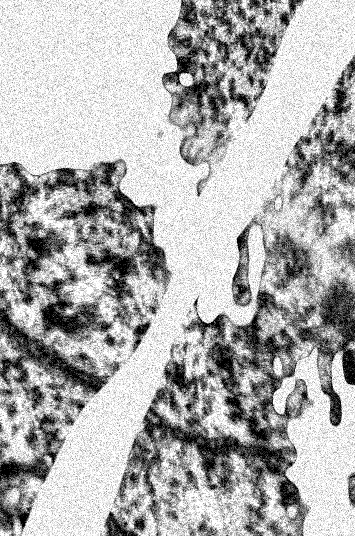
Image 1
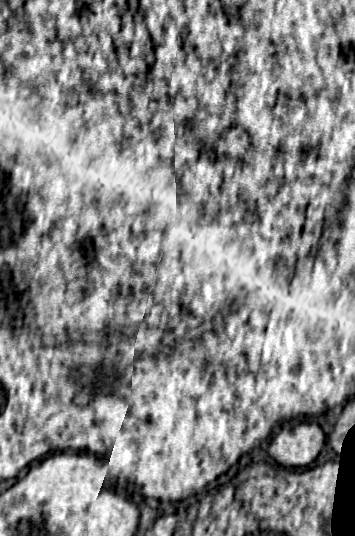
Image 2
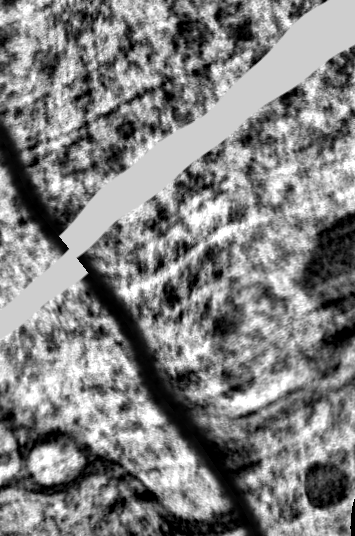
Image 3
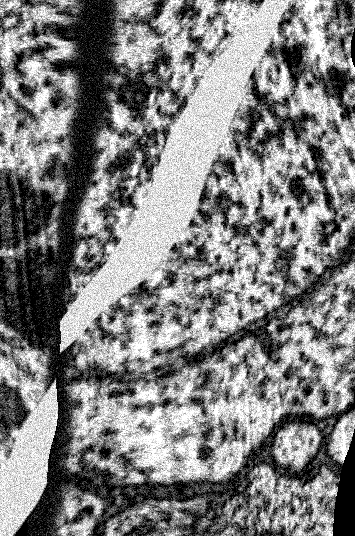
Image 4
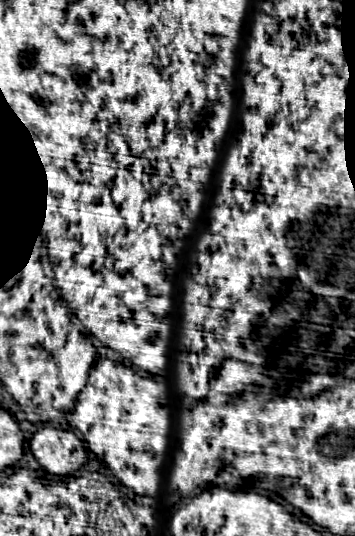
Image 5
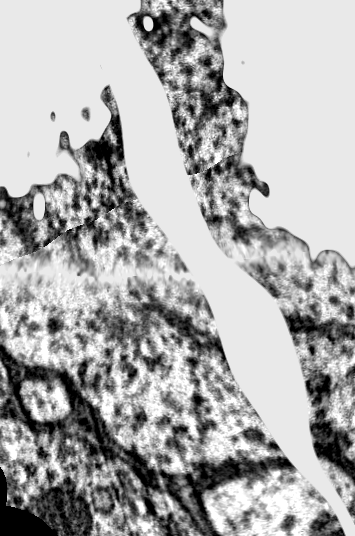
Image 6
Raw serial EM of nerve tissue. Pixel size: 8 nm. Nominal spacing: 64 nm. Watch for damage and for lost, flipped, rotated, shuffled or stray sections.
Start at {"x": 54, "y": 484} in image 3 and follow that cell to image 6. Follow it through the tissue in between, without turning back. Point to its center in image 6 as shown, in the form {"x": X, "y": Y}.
{"x": 44, "y": 400}

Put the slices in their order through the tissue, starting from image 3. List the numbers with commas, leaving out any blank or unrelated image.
3, 2, 6, 1, 4, 5

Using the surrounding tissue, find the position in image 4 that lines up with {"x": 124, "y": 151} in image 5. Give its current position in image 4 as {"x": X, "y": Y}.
{"x": 259, "y": 135}

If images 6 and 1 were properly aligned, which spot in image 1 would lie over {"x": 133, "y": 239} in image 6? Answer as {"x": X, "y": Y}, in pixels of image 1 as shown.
{"x": 128, "y": 321}

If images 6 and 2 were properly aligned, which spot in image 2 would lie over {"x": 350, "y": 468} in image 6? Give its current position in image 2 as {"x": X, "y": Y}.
{"x": 32, "y": 463}

